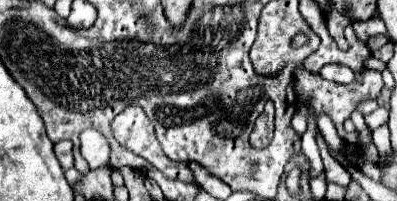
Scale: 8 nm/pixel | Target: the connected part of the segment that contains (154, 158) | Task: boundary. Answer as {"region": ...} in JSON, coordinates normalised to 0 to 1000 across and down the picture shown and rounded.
{"region":[[[320,532],[300,562],[280,612],[290,692],[335,751],[340,771],[370,791],[390,841],[401,841],[421,881],[441,881],[456,900],[491,900],[476,821],[466,811],[431,811],[421,771],[406,751],[395,701],[385,612],[375,602],[355,532]]]}

